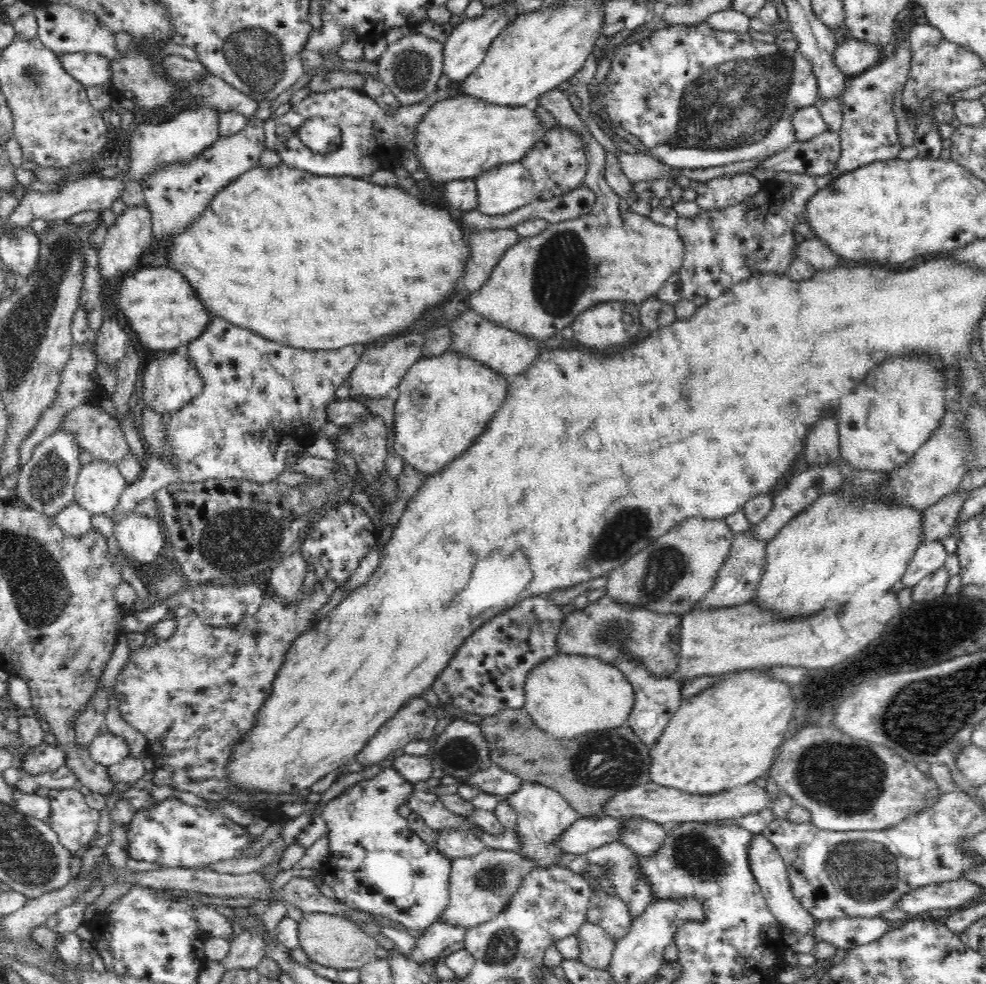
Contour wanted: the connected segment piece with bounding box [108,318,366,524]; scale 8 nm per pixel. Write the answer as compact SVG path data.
M212 318L202 334L189 342L188 349L186 354L194 366L198 366L206 388L170 420L166 438L168 446L174 451L171 463L154 457L146 460L140 478L132 486L127 486L118 504L108 514L112 524L134 513L138 504L152 499L158 490L176 482L244 479L265 486L276 484L287 470L285 460L290 450L303 452L314 442L320 426L327 424L330 400L335 398L340 384L351 377L366 352L362 344L337 350L305 350L285 346L262 338L254 331L231 325L222 318Z

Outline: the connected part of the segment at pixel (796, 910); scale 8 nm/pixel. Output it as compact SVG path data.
M761 833L754 838L752 848L750 848L750 869L752 869L751 871L755 876L757 884L761 887L761 892L766 900L768 909L770 909L770 913L781 924L782 930L786 930L786 933L791 934L799 933L803 936L813 936L819 921L794 897L794 891L792 891L789 874L782 856L780 856L778 850L775 850L775 846L766 840Z

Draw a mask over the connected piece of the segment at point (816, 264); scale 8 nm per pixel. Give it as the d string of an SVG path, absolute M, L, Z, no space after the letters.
M805 239L793 250L792 261L802 259L818 271L827 271L838 266L838 257L820 239Z

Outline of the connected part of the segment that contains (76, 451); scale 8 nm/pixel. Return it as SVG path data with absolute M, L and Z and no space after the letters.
M61 426L52 436L40 442L34 448L32 458L20 466L17 488L11 497L27 508L37 510L48 517L54 517L63 508L75 502L76 484L82 468L81 451L76 435Z

